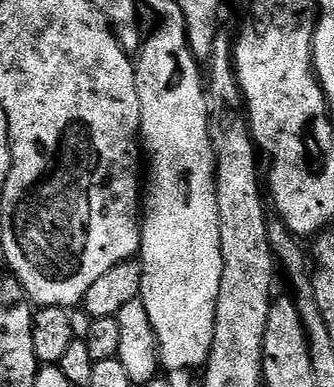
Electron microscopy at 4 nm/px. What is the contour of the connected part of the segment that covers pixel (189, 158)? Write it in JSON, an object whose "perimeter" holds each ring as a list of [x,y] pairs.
{"perimeter":[[[182,21],[167,22],[160,30],[146,35],[143,47],[137,52],[135,62],[135,79],[139,85],[139,99],[143,109],[143,129],[141,131],[141,146],[145,151],[145,162],[151,165],[151,175],[145,178],[145,197],[141,202],[141,229],[143,245],[141,247],[141,261],[143,264],[143,279],[139,289],[139,297],[145,304],[145,312],[149,312],[149,322],[153,324],[157,342],[159,344],[159,360],[164,371],[167,370],[195,370],[206,367],[207,358],[211,355],[211,345],[215,335],[215,317],[217,316],[217,300],[221,292],[221,276],[223,275],[223,253],[221,252],[221,223],[217,208],[216,159],[214,148],[210,140],[209,94],[205,89],[205,78],[199,75],[200,63],[197,55],[187,45],[187,31]]]}

